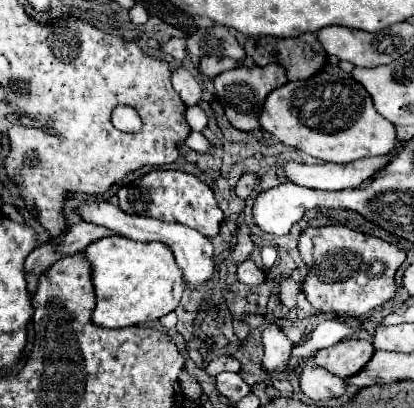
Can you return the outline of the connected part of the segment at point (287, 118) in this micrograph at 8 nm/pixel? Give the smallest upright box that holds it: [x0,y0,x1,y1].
[259,71,397,163]

